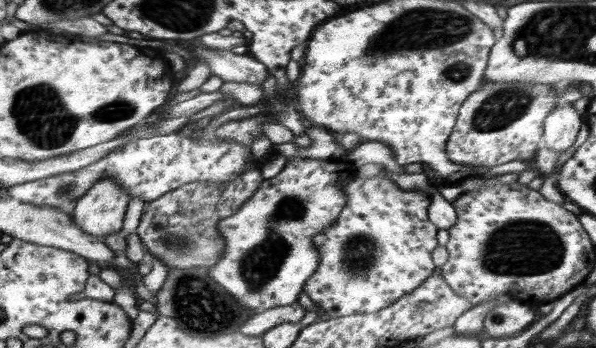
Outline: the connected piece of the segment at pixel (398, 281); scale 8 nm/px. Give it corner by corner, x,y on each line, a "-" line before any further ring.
355,174
346,180
344,189
347,202
337,220
313,239
320,252
320,267
303,287
310,299
326,310
324,316
330,318
380,311
438,272
432,254
438,246
439,229
428,219
427,212
431,194
422,190
403,190
382,175
365,178

